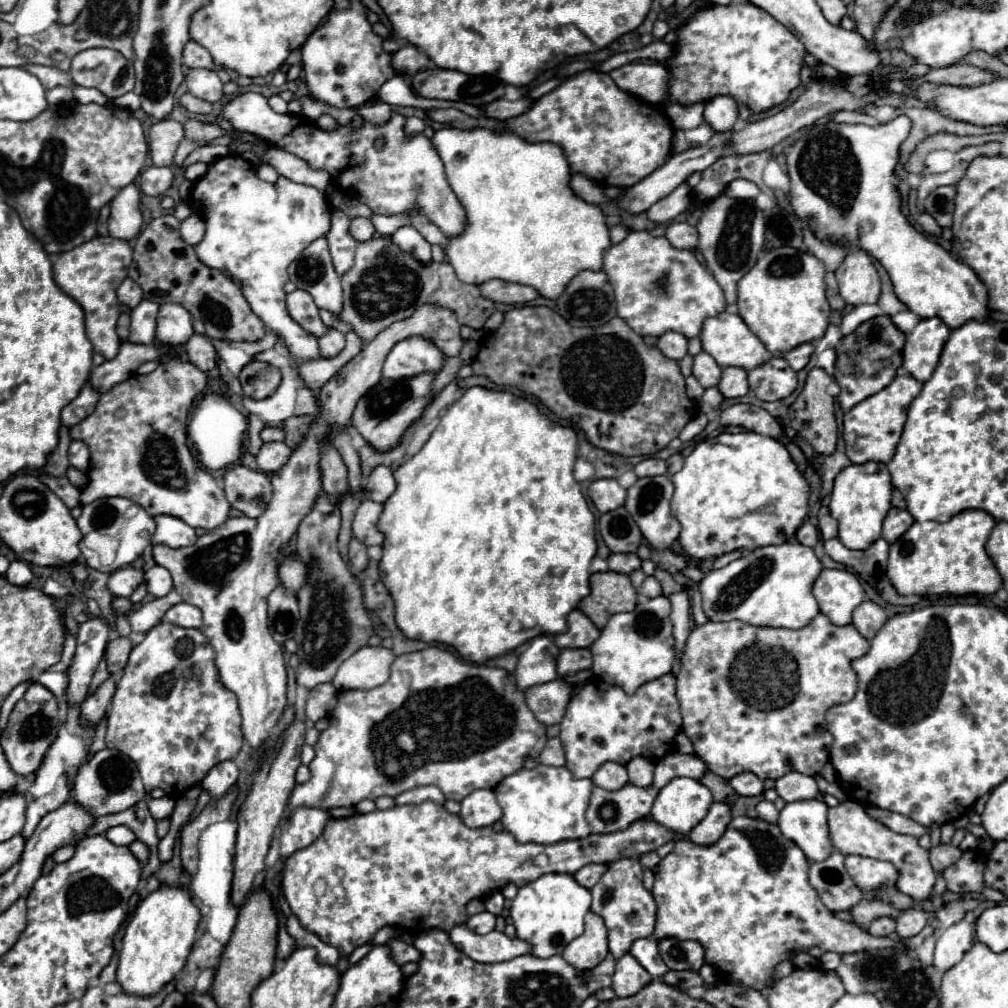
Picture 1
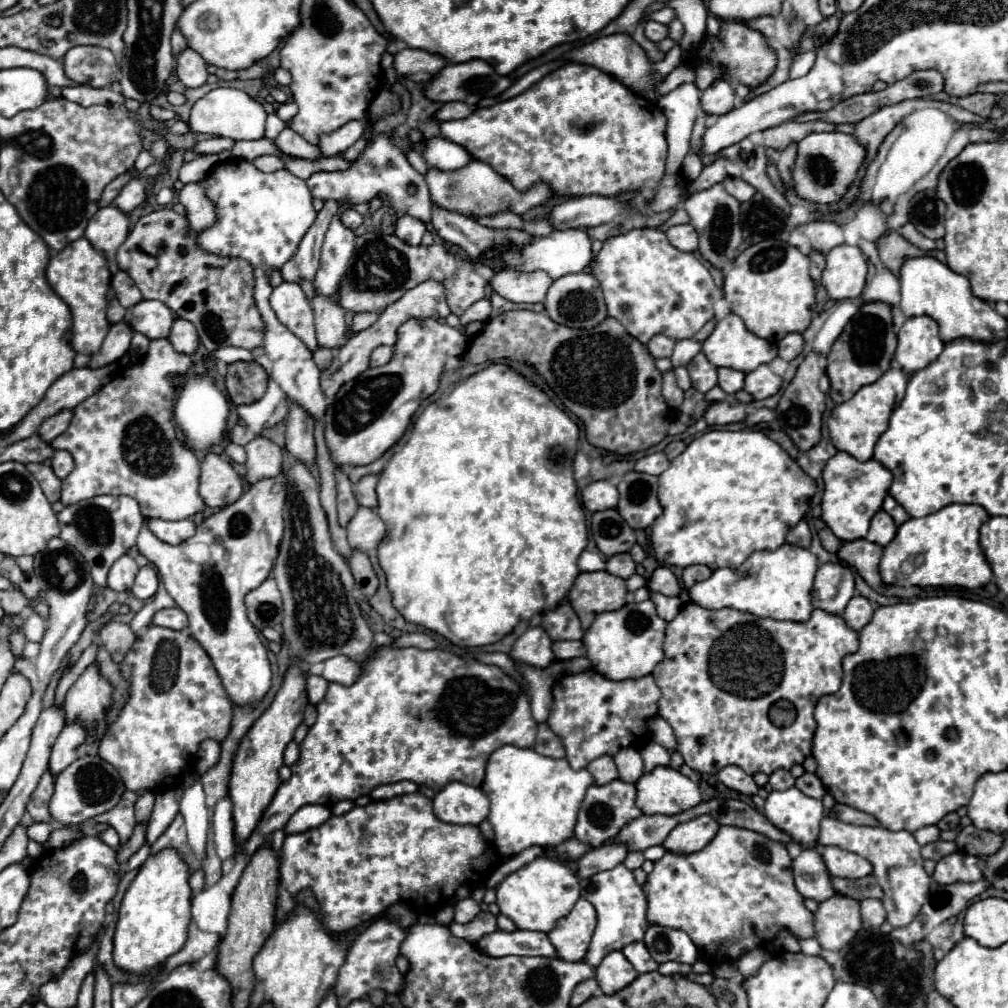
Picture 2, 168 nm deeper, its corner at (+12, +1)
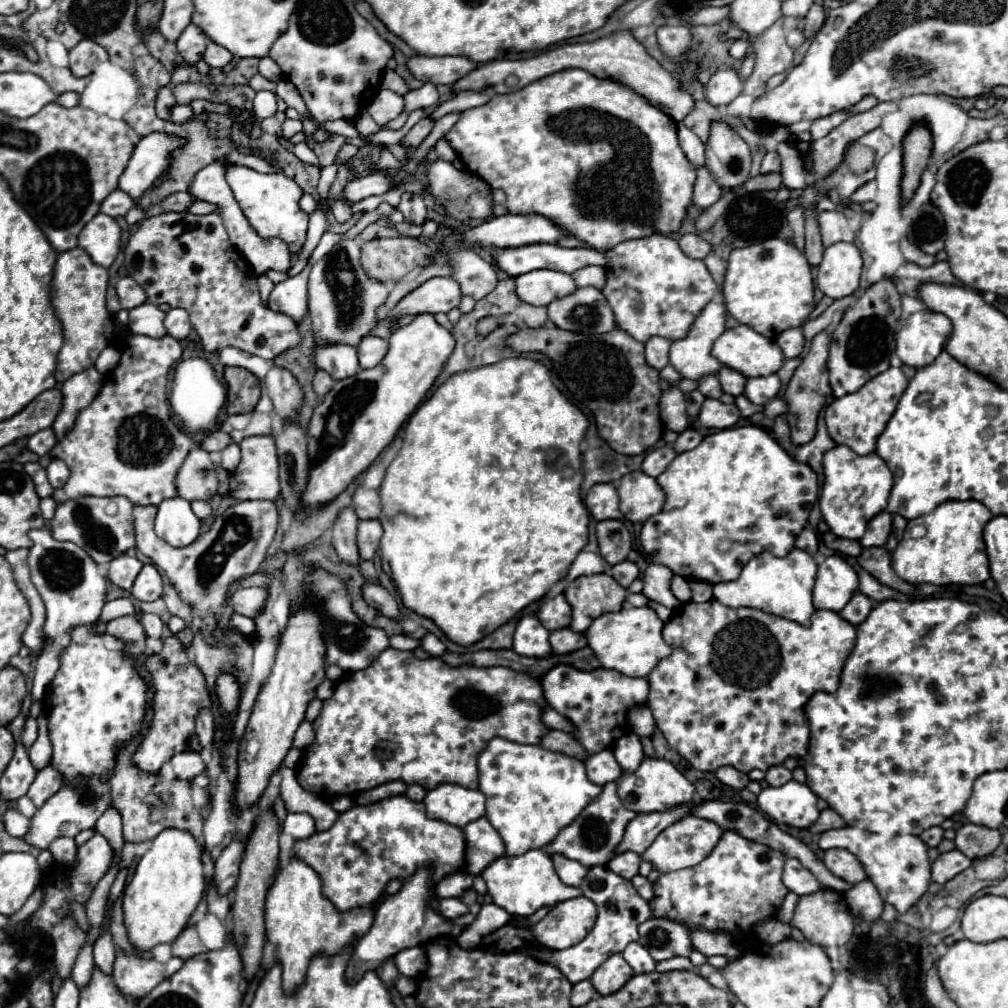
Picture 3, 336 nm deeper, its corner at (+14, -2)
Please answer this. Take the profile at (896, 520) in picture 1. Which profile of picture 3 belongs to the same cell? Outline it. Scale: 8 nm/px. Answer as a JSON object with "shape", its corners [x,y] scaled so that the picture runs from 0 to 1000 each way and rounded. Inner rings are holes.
{"shape":[[[874,507],[860,521],[860,529],[854,533],[856,543],[876,543],[884,529],[884,509]]]}

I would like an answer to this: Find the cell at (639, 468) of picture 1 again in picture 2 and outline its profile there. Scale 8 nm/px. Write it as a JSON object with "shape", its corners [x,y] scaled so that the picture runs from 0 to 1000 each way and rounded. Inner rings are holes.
{"shape":[[[648,448],[648,450],[642,450],[638,452],[636,456],[632,456],[630,460],[630,466],[632,468],[638,468],[638,470],[648,470],[648,472],[654,472],[656,468],[660,468],[664,462],[664,456],[658,448]]]}

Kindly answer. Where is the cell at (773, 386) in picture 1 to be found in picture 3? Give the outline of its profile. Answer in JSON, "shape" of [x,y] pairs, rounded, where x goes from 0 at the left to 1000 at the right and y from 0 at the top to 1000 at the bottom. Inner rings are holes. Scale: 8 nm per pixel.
{"shape":[[[767,370],[767,372],[761,372],[761,374],[745,374],[745,376],[741,376],[737,392],[749,402],[759,402],[773,390],[773,386],[775,386],[775,378]]]}

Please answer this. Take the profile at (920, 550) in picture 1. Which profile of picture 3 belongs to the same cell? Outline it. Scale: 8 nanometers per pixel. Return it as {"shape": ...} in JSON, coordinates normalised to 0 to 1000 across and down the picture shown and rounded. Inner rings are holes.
{"shape":[[[938,497],[918,513],[904,515],[900,527],[892,537],[890,545],[884,549],[884,563],[888,570],[904,580],[924,578],[924,580],[971,580],[977,578],[981,570],[981,557],[977,549],[975,523],[983,515],[983,507],[971,497]],[[908,521],[918,521],[920,529],[914,535],[906,535],[902,525]]]}

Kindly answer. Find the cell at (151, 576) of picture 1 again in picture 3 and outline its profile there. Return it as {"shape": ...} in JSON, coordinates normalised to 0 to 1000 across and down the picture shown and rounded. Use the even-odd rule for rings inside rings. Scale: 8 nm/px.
{"shape":[[[142,561],[140,568],[136,570],[130,590],[138,596],[154,596],[162,588],[162,574],[154,561]]]}

